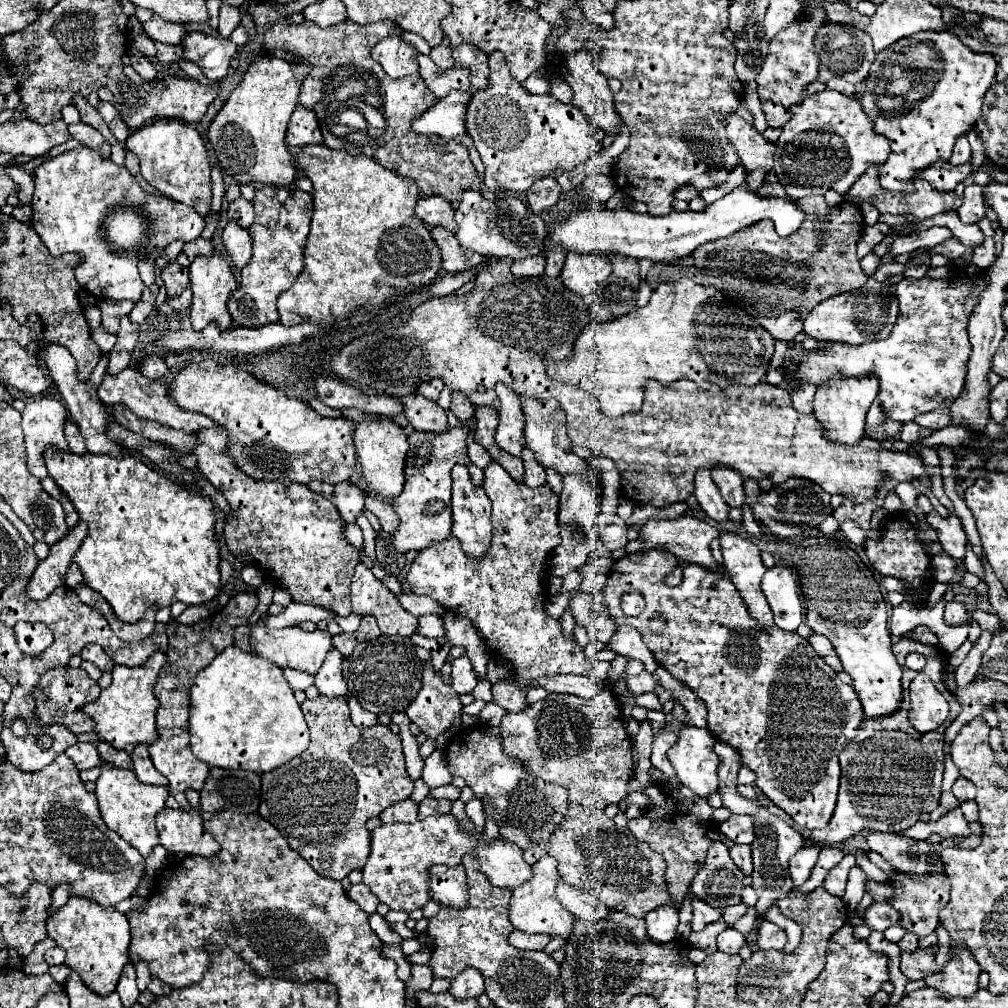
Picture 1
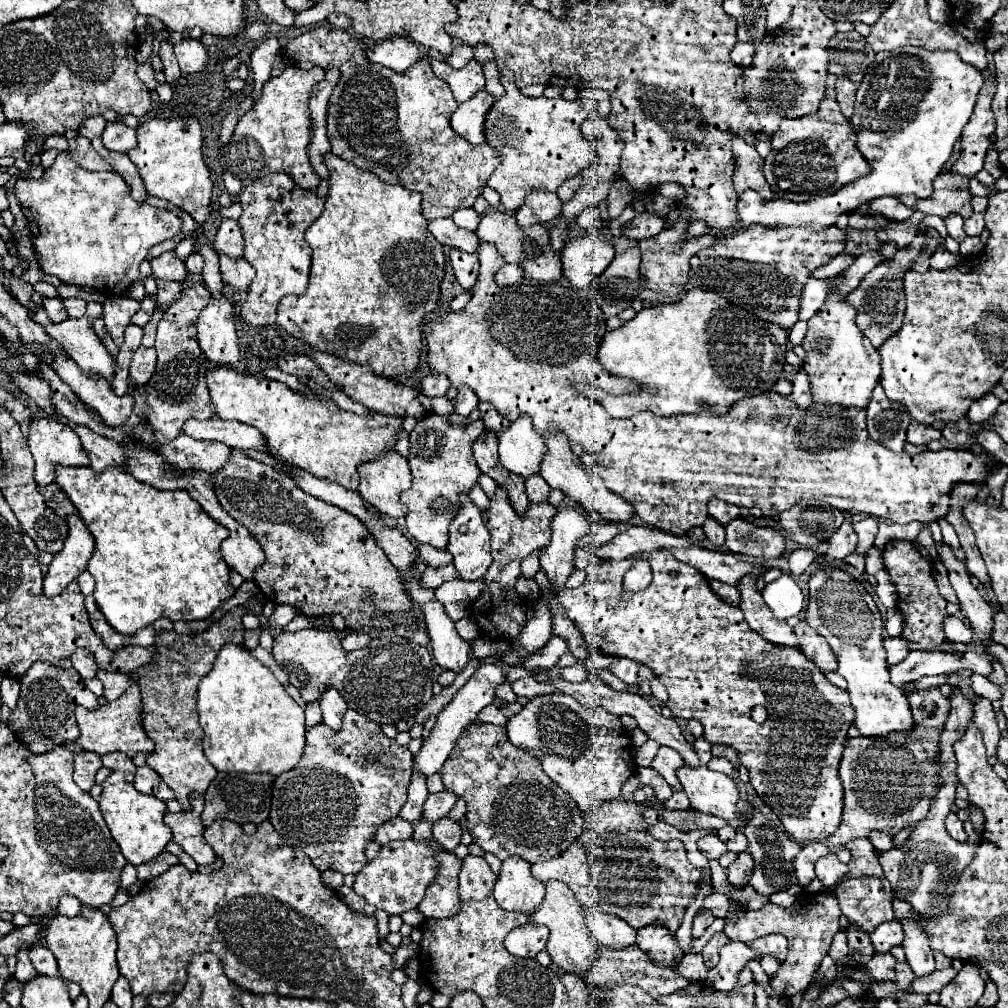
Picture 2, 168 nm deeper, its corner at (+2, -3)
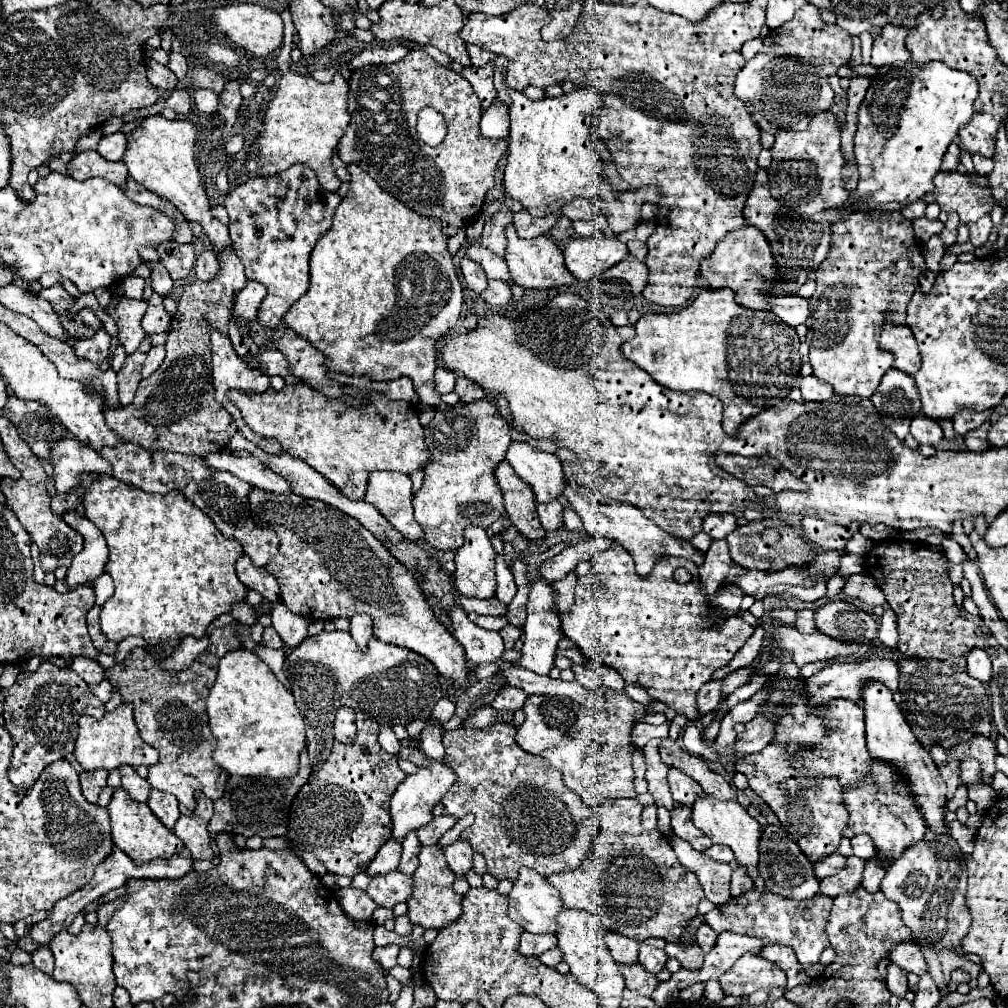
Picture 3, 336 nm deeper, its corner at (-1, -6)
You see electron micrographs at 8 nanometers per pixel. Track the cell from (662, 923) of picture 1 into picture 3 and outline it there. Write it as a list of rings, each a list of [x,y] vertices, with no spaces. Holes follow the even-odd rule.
[[[641,943],[639,947],[639,963],[649,971],[649,973],[661,973],[665,969],[665,963],[667,963],[667,953],[663,949],[655,949],[655,947],[649,947],[647,943]]]

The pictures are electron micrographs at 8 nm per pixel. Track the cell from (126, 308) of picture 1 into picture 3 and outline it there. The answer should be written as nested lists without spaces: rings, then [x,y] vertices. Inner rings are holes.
[[[113,297],[105,309],[117,323],[119,329],[119,343],[127,353],[133,353],[141,339],[145,337],[145,331],[141,327],[141,319],[147,311],[147,301],[127,299],[127,297]]]

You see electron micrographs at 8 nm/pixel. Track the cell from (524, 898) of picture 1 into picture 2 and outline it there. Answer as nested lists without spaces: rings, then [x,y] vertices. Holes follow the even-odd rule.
[[[548,882],[544,906],[540,906],[540,910],[536,910],[536,914],[530,916],[530,920],[532,920],[532,924],[544,924],[550,928],[548,952],[550,952],[552,962],[558,964],[564,972],[582,974],[582,972],[590,970],[592,964],[596,964],[594,954],[598,950],[598,942],[596,942],[596,938],[592,938],[592,932],[588,930],[588,922],[586,922],[582,906],[578,904],[576,896],[572,894],[572,890],[566,884]]]

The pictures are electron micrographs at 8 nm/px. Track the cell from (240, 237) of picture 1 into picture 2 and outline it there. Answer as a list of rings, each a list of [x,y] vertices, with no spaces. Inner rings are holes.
[[[220,258],[220,270],[222,270],[222,282],[238,288],[238,290],[248,290],[250,282],[254,280],[252,266],[244,258]]]

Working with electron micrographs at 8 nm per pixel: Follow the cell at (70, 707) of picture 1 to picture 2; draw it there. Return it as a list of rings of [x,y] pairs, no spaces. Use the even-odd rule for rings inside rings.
[[[48,662],[32,664],[30,670],[20,678],[20,698],[16,708],[10,712],[10,730],[20,738],[22,744],[28,744],[32,754],[44,754],[68,740],[78,740],[78,726],[74,718],[74,708],[84,706],[88,710],[98,708],[96,696],[84,686],[80,674],[74,668],[62,670]]]

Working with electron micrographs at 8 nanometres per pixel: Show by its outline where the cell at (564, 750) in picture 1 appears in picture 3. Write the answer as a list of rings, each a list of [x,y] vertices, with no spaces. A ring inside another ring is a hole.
[[[605,690],[606,708],[601,711],[587,709],[567,697],[529,695],[525,701],[525,721],[517,729],[517,743],[533,755],[551,761],[563,773],[567,789],[577,793],[585,805],[597,807],[607,799],[635,797],[631,757],[631,729],[635,725],[635,701],[622,692]]]

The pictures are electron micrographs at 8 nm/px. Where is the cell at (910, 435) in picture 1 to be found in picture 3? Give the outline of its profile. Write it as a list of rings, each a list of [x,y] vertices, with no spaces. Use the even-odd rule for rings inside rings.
[[[919,413],[911,421],[911,435],[921,445],[933,445],[933,447],[937,447],[943,441],[943,429],[939,427],[939,423],[937,421],[931,421],[923,413]]]

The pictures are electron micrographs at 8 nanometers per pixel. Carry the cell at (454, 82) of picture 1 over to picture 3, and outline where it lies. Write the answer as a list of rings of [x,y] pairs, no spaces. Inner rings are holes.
[[[487,63],[485,67],[463,67],[461,69],[461,77],[467,79],[473,87],[473,91],[477,93],[481,107],[487,109],[491,105],[491,101],[497,97],[497,91],[493,87],[493,63]]]

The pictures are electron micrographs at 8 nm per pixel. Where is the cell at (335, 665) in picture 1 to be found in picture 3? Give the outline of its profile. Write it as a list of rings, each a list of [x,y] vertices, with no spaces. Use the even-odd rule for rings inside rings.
[[[347,707],[337,709],[333,731],[335,731],[335,739],[339,743],[351,743],[355,739],[355,713],[353,713],[353,709],[347,709]]]

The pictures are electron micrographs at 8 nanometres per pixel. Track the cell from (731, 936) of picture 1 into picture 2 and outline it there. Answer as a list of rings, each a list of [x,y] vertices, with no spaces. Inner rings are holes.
[[[728,942],[728,946],[720,950],[718,966],[708,970],[708,986],[718,992],[730,992],[738,982],[738,974],[750,960],[762,960],[762,954],[758,950],[752,950],[744,942]]]

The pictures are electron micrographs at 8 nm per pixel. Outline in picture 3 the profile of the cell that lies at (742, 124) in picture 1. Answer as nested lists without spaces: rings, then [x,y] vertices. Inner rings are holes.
[[[759,167],[757,179],[753,185],[751,195],[747,197],[747,205],[743,207],[743,217],[747,223],[759,227],[763,235],[769,239],[769,245],[773,249],[779,277],[785,281],[795,281],[799,285],[807,283],[807,271],[813,267],[819,267],[823,263],[823,257],[827,257],[827,249],[831,249],[831,223],[827,223],[823,213],[817,215],[801,215],[793,209],[783,207],[777,199],[769,193],[767,183],[767,171]]]

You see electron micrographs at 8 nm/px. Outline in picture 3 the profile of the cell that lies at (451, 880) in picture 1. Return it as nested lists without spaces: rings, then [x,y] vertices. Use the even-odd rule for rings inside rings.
[[[433,845],[433,847],[421,847],[419,851],[419,867],[413,873],[415,877],[415,887],[413,887],[413,895],[409,897],[407,905],[409,905],[409,919],[415,925],[421,925],[423,929],[443,929],[449,923],[453,923],[461,913],[461,895],[453,891],[453,879],[455,873],[451,873],[451,869],[447,869],[447,861],[443,851]]]

